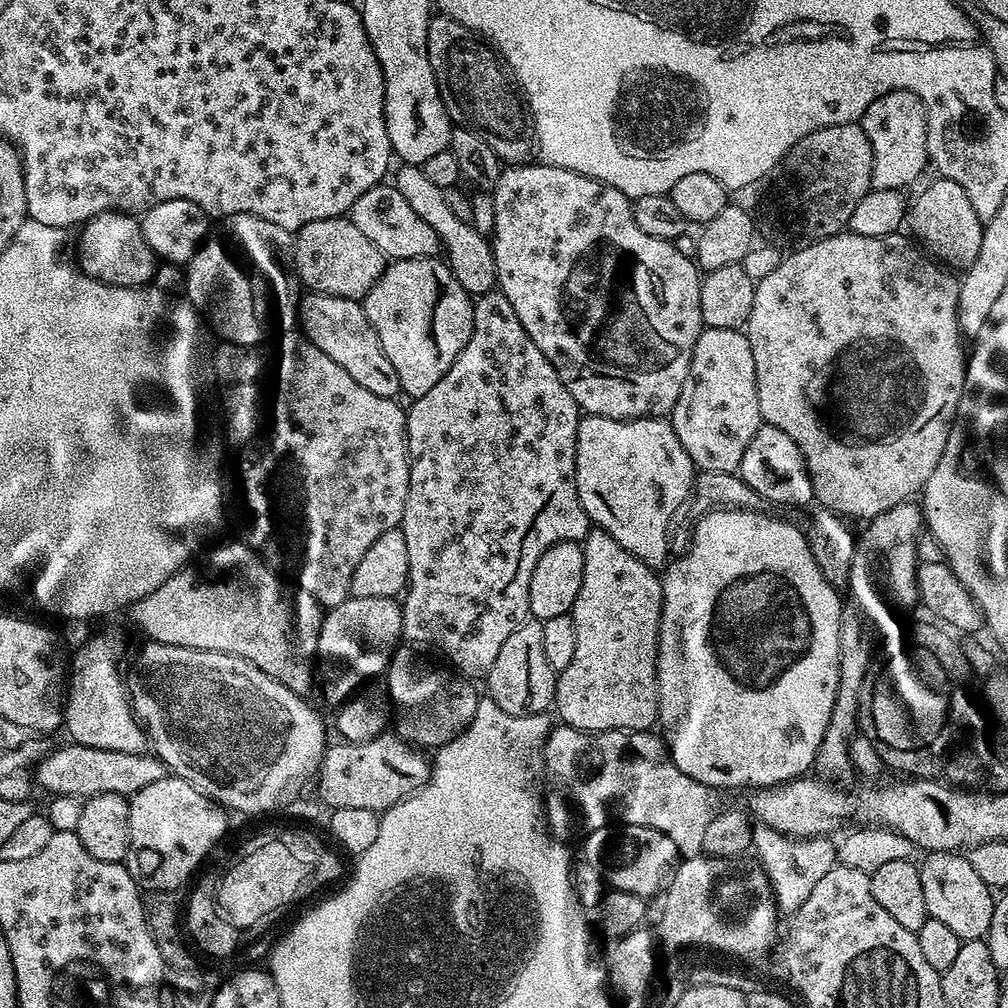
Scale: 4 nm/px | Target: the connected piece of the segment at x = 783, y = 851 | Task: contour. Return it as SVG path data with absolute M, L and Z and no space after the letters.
M757 825L752 831L752 848L760 854L762 872L773 890L773 899L781 913L796 912L802 903L810 898L811 891L825 874L837 864L837 843L831 837L789 837L764 825Z

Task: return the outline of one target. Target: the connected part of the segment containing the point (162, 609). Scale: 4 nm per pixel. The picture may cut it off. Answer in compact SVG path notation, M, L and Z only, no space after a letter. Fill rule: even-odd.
M239 543L220 544L212 549L209 547L195 562L185 564L173 576L166 578L166 582L162 582L154 594L146 594L146 598L134 602L127 609L126 616L138 631L148 635L149 641L246 658L258 666L258 670L282 682L282 686L307 697L312 688L312 679L318 676L317 669L316 672L312 669L312 659L315 661L318 656L316 643L324 621L322 606L300 588L291 583L283 584L279 580L281 577L264 563L255 550L247 543Z

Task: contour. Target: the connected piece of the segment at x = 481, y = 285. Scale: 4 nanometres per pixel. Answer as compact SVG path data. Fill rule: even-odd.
M401 163L399 167L394 186L398 194L406 198L414 214L418 214L422 222L427 222L434 230L434 234L438 234L443 259L454 274L454 278L458 278L458 286L462 286L462 290L466 290L473 298L481 296L483 292L493 291L497 287L496 267L489 237L480 234L472 223L454 216L449 203L446 202L445 189L434 186L434 182L429 182L426 174L422 174L420 165Z

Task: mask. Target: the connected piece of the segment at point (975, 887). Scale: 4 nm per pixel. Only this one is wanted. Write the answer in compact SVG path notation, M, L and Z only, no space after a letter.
M930 852L923 857L924 861L919 861L920 877L922 878L922 895L926 897L926 910L931 919L943 922L947 928L954 930L958 934L960 941L985 939L990 930L990 918L994 914L993 889L978 878L978 873L974 871L974 866L970 866L967 855L960 852Z

